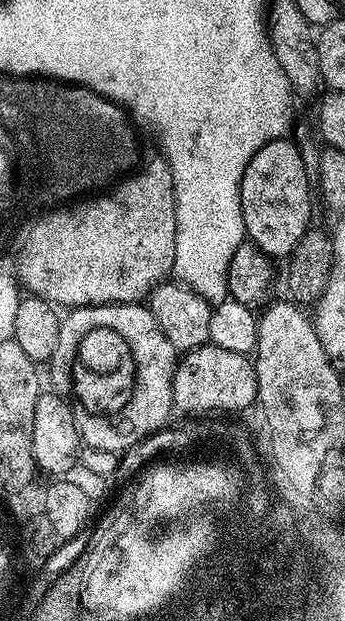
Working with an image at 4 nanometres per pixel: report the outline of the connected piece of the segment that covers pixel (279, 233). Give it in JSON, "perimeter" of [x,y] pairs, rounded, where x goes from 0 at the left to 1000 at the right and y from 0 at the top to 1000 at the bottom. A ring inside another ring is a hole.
{"perimeter":[[[843,222],[794,225],[757,235],[757,242],[745,242],[745,248],[733,248],[722,267],[710,267],[710,280],[699,287],[699,345],[713,385],[783,415],[841,414],[861,390],[904,366],[901,309],[907,316],[904,285],[901,290],[890,285],[890,264],[878,259],[864,235],[843,227]]]}

